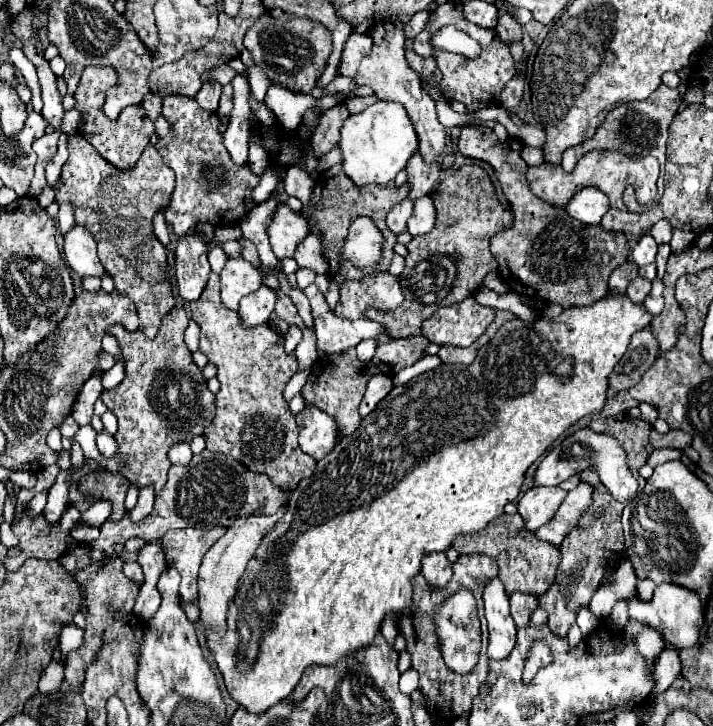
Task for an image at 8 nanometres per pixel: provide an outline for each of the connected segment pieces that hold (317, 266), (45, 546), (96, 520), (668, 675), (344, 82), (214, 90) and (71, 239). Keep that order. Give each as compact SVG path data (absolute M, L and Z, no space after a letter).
M312 233L304 239L304 243L300 243L300 249L296 251L294 259L298 261L300 267L312 269L318 275L328 275L328 271L330 271L330 265L328 265L328 261L322 255L320 237L312 235Z
M22 511L20 521L16 519L12 525L14 535L18 537L18 545L12 547L6 555L6 571L18 571L26 559L44 557L44 559L60 559L68 551L68 531L60 529L60 523L48 523L44 513L30 517Z
M97 501L82 513L82 522L89 526L100 527L109 517L111 511L112 505L110 501Z
M666 647L654 665L654 687L652 687L652 693L648 695L648 701L658 697L660 693L664 693L664 689L668 689L680 675L680 669L682 667L680 667L678 649Z
M336 76L324 89L326 95L332 95L332 93L337 92L351 92L355 91L358 88L358 85L355 84L354 80L349 77Z
M208 81L202 85L200 93L196 95L196 101L204 111L216 111L220 95L222 95L222 85L218 81Z
M76 225L68 237L64 237L64 257L78 277L102 277L106 271L96 255L94 237L80 225Z

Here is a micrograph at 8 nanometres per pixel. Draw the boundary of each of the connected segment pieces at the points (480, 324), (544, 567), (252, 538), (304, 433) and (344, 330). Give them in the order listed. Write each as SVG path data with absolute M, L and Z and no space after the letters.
M474 297L460 305L440 307L422 325L422 335L438 345L470 347L490 327L496 309L480 305Z
M516 513L516 515L500 515L496 521L488 523L488 527L484 527L480 533L472 533L468 537L458 537L456 545L452 545L460 555L490 555L500 571L498 577L504 581L506 593L514 593L514 591L522 591L522 593L532 593L532 595L542 595L546 593L556 577L558 565L560 565L560 547L542 541L536 537L534 531L528 531L524 527L524 519Z
M280 509L280 513L276 513L274 517L266 517L264 513L252 513L250 517L242 517L232 527L228 527L226 535L222 539L218 539L210 547L210 551L204 555L200 575L198 575L198 591L200 591L198 607L200 607L200 623L206 631L214 631L218 635L226 633L228 605L232 603L232 597L236 595L236 585L238 585L250 557L254 555L256 547L260 545L264 535L276 527L276 523L280 521L282 515L284 515L284 509Z
M306 405L296 415L296 423L300 427L300 449L312 453L312 457L318 461L328 455L342 439L336 419L316 409L316 405Z
M315 284L304 290L314 317L314 331L318 339L318 353L332 355L342 353L348 347L356 347L362 339L374 339L384 333L384 327L370 319L344 321L336 313L332 313L328 303Z

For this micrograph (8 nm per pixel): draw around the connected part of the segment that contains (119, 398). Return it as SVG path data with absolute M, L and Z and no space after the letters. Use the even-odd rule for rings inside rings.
M180 305L174 313L164 317L154 339L148 339L140 329L126 331L124 327L112 327L108 331L118 337L126 361L124 381L102 393L102 401L118 417L116 441L120 443L120 453L128 455L128 463L120 473L140 489L154 487L156 493L164 489L168 469L172 467L168 451L182 441L192 441L196 435L204 435L204 429L212 423L216 413L214 393L208 389L202 369L192 361L192 353L184 343L186 327L188 315ZM164 401L168 407L164 407ZM146 431L152 433L152 439L146 439Z

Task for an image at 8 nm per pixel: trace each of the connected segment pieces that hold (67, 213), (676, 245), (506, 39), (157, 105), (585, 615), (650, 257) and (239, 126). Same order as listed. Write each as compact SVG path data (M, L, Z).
M62 203L60 205L60 213L58 213L58 227L60 227L60 233L66 235L68 229L72 229L76 223L74 223L74 209L72 205L66 205Z
M674 231L674 235L672 235L672 241L670 241L670 247L672 247L672 251L674 253L682 253L682 251L686 251L690 245L692 245L692 241L694 241L694 233L684 233L684 231Z
M500 11L500 17L498 17L498 25L496 25L496 31L498 31L498 37L504 45L512 45L512 43L522 43L522 29L518 25L518 21L508 15L506 11Z
M148 93L148 97L142 101L142 107L146 109L148 117L150 117L152 121L156 121L156 119L162 115L162 97Z
M582 607L578 613L578 627L584 635L590 635L596 631L596 625L600 625L600 621L592 615L592 611L588 607Z
M644 235L636 247L632 249L632 259L638 267L646 267L650 263L656 261L656 251L658 251L658 243L654 241L652 235Z
M236 75L232 79L234 87L234 109L228 119L228 129L224 133L224 145L236 163L248 161L248 133L250 133L250 83L246 77Z

